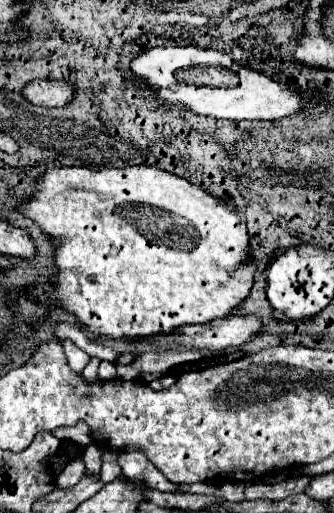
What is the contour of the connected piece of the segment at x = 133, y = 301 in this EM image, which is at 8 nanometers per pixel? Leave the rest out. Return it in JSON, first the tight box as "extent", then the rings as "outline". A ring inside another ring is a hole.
{"extent":[16,166,256,338],"outline":[[[128,166],[128,168],[104,168],[104,170],[90,170],[90,168],[50,168],[46,174],[38,180],[36,194],[32,202],[26,202],[18,208],[26,218],[34,220],[44,234],[52,234],[56,240],[56,266],[58,274],[52,276],[52,284],[42,284],[38,282],[36,286],[30,288],[28,296],[22,296],[18,300],[18,314],[16,314],[16,324],[18,332],[28,334],[30,332],[30,322],[44,320],[48,306],[54,302],[62,308],[66,308],[70,314],[76,316],[80,324],[84,324],[92,334],[104,334],[112,338],[120,336],[152,336],[160,332],[174,332],[182,326],[188,324],[204,324],[214,318],[226,318],[234,310],[242,306],[242,302],[248,298],[252,286],[254,286],[254,272],[256,266],[250,262],[250,236],[246,230],[246,218],[244,212],[234,208],[232,204],[226,204],[224,200],[214,198],[210,192],[202,190],[198,184],[190,184],[184,178],[178,178],[174,174],[168,174],[164,170],[158,170],[154,166]]]}

